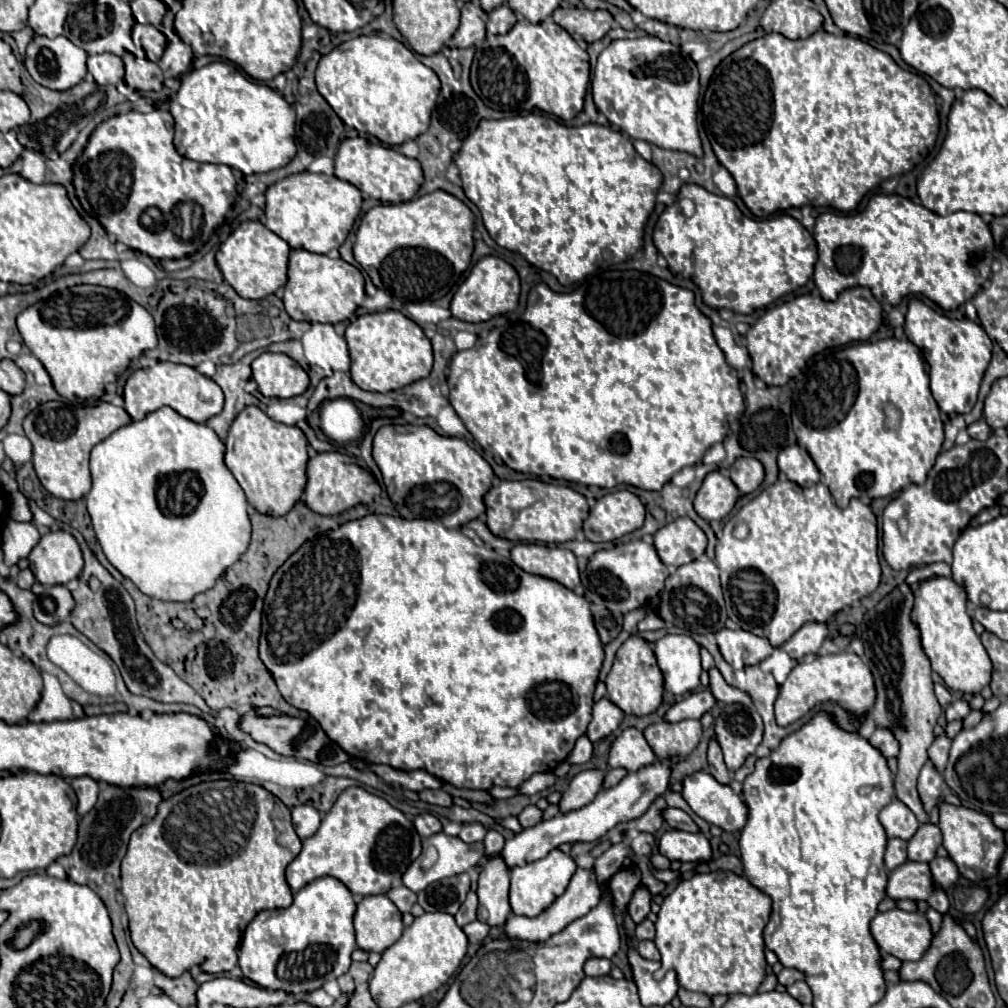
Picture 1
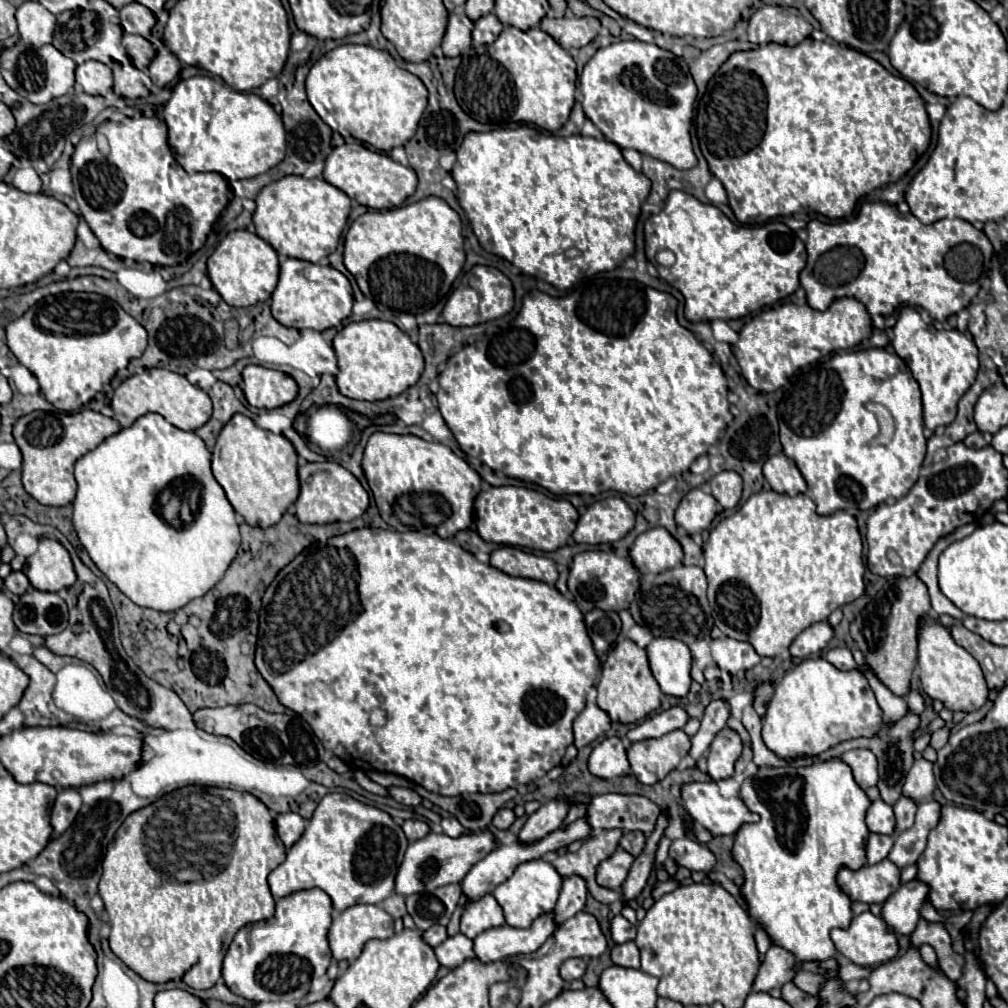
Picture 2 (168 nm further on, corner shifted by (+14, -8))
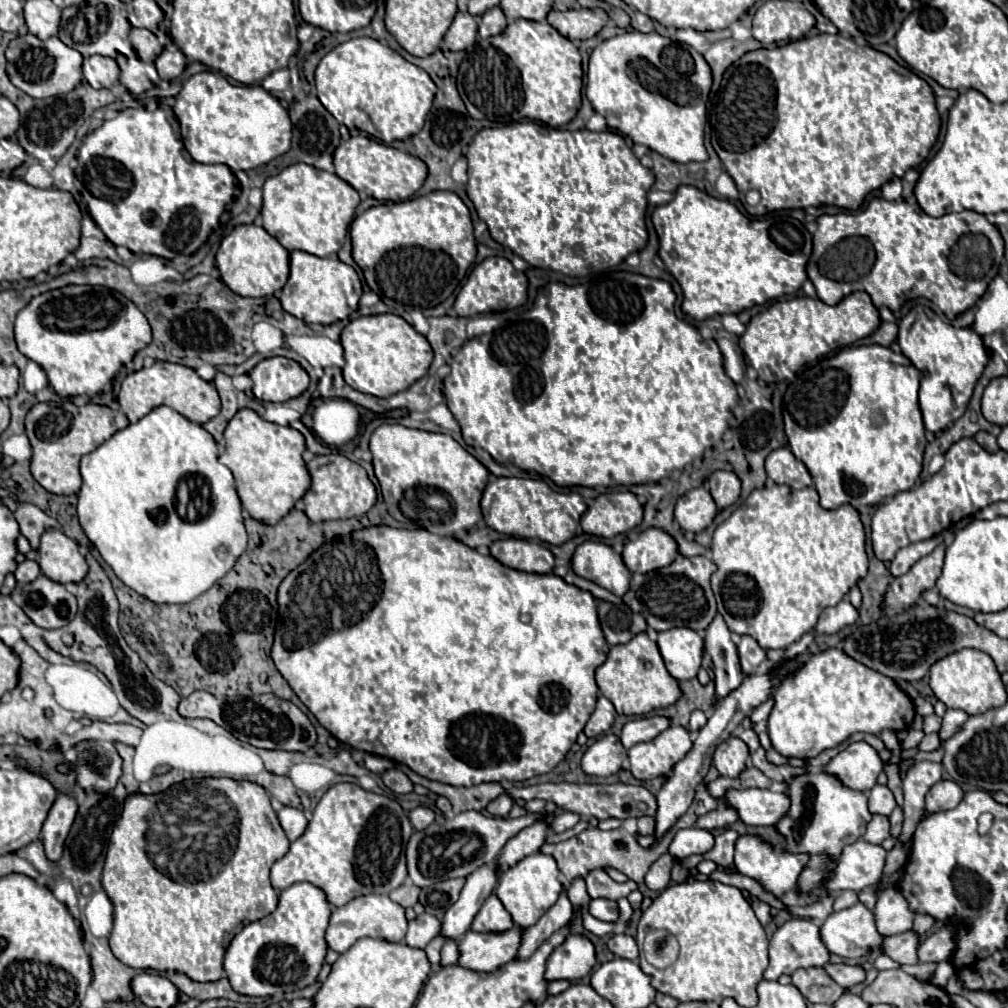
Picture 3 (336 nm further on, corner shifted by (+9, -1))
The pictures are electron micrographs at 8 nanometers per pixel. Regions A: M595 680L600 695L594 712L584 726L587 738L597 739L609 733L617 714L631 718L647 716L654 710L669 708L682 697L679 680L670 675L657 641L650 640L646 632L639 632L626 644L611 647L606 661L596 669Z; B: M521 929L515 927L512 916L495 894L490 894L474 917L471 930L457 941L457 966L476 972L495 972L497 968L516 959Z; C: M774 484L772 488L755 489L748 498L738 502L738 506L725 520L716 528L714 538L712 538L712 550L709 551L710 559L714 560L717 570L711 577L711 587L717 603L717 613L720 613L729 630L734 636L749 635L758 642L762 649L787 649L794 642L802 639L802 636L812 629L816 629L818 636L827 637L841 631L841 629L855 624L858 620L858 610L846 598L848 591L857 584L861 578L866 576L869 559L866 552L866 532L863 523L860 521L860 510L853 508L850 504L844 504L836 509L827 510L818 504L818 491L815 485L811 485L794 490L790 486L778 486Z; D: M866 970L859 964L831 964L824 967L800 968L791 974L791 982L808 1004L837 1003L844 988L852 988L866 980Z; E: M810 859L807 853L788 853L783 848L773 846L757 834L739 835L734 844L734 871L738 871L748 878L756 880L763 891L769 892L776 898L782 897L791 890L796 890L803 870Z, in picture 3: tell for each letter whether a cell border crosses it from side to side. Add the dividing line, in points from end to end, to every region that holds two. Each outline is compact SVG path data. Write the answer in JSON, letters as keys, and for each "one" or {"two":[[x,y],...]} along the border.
{"A":{"two":[[600,694],[611,703],[617,713]]},"B":{"two":[[515,927],[501,932],[471,929]]},"C":{"two":[[845,598],[828,606],[817,617],[815,628]]},"D":{"two":[[824,967],[825,971],[842,989]]},"E":"one"}

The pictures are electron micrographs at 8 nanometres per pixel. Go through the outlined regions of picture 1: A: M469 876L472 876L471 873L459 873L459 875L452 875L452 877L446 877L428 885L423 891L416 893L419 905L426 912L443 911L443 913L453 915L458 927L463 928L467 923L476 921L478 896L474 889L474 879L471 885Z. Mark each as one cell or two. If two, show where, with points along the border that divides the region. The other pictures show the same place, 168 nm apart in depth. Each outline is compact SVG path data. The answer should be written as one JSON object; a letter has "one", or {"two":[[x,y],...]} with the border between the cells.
{"A":{"two":[[473,889],[466,894],[464,901],[454,915]]}}

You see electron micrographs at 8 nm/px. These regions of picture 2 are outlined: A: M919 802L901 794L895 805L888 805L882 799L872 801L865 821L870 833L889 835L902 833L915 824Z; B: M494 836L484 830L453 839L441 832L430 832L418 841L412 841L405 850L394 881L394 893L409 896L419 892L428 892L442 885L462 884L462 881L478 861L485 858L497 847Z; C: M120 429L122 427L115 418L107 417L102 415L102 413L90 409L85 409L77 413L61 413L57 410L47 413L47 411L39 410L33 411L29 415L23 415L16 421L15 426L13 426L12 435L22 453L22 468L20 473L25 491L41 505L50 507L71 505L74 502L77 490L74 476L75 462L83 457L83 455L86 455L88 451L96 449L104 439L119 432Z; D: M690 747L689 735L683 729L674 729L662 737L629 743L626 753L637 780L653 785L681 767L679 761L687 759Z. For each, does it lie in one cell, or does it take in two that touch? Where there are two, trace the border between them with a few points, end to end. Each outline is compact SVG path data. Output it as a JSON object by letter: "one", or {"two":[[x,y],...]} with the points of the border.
{"A":{"two":[[892,805],[894,819],[895,833]]},"B":"one","C":"one","D":"one"}

